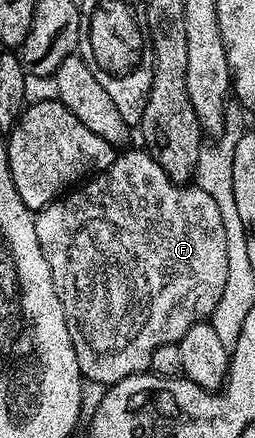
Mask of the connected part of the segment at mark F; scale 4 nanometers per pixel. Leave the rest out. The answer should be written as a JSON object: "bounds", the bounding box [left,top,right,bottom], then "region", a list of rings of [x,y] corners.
{"bounds":[35,150,229,386],"region":[[[146,150],[138,151],[127,152],[124,156],[123,153],[116,155],[115,161],[106,170],[72,187],[62,198],[46,204],[35,216],[37,242],[41,246],[41,254],[45,254],[45,262],[49,262],[55,293],[57,298],[61,298],[61,310],[65,310],[65,322],[69,326],[69,338],[73,338],[73,350],[77,354],[79,370],[86,379],[106,386],[148,371],[153,350],[157,350],[157,346],[178,344],[191,326],[199,321],[206,321],[221,302],[221,290],[225,290],[225,274],[229,274],[225,226],[221,222],[221,210],[217,210],[217,202],[209,194],[205,194],[205,190],[174,184]]]}

